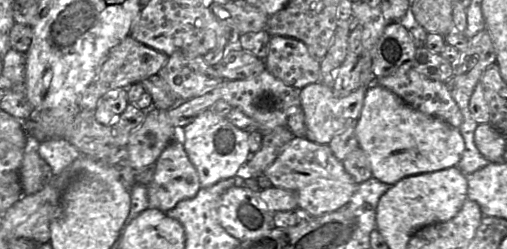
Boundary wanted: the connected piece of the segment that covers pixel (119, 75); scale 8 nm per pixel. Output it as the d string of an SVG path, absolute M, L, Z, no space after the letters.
M130 35L111 49L107 59L101 65L94 80L78 98L78 110L94 111L99 99L109 90L115 88L127 89L134 83L139 83L149 76L155 75L168 62L169 56L147 47Z

